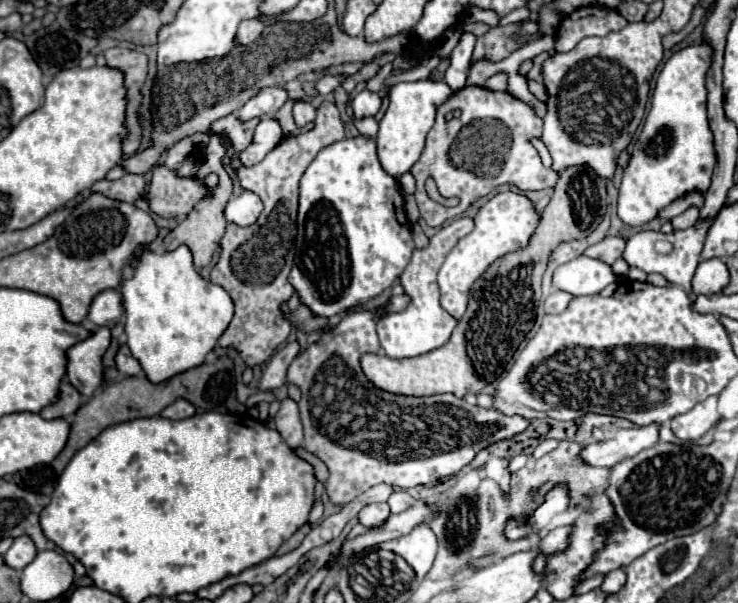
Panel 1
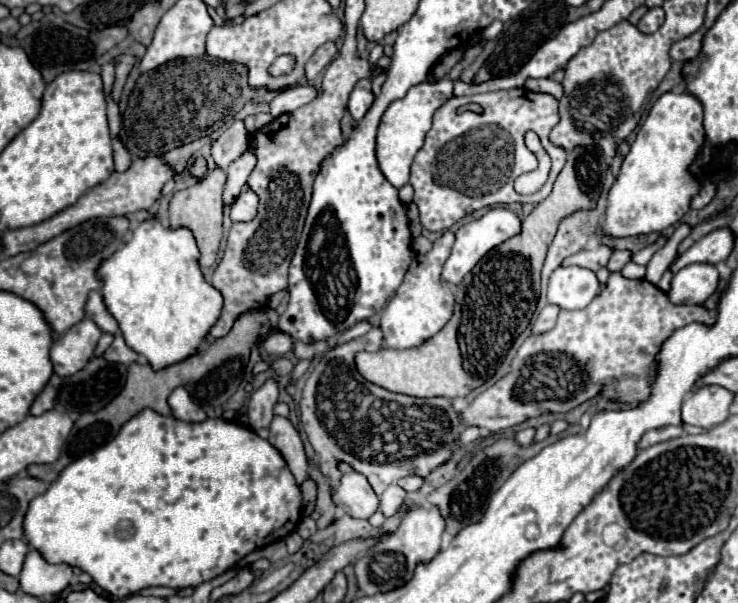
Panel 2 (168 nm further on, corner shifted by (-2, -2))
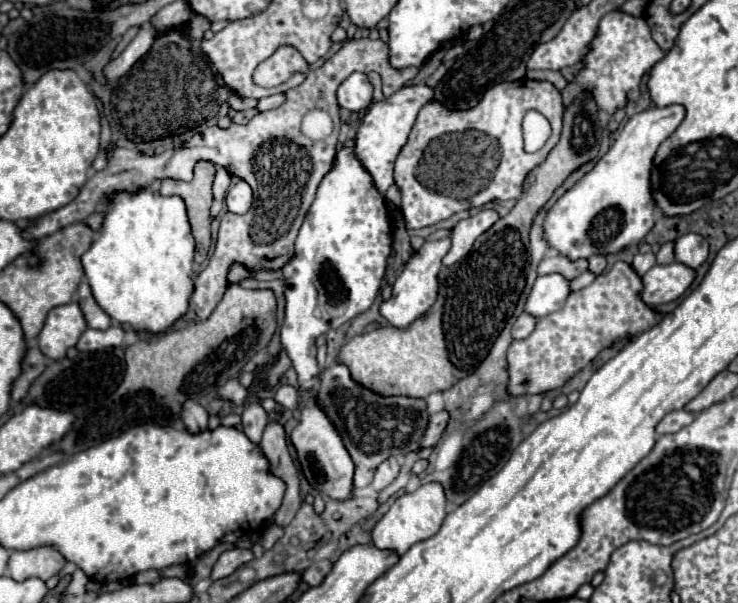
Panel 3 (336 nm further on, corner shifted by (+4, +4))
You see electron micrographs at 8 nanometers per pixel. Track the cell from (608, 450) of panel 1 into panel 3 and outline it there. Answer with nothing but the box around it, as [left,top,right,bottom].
[657,409,693,435]

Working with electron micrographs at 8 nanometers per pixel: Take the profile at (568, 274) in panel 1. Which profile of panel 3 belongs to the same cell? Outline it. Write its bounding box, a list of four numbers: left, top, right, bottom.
[525,273,571,317]

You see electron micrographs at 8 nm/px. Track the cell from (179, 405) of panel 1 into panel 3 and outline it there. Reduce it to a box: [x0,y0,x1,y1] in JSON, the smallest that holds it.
[181,401,207,433]

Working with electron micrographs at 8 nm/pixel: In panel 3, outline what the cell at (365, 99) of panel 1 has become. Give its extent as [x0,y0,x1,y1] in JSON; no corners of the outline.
[337,73,373,113]

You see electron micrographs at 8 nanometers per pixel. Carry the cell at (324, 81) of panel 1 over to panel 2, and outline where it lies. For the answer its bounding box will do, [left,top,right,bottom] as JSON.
[269,85,317,117]

